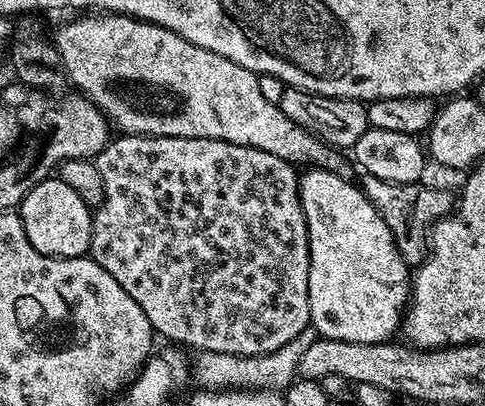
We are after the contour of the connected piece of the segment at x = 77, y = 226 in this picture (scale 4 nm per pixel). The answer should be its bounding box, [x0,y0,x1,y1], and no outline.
[18,176,93,258]

